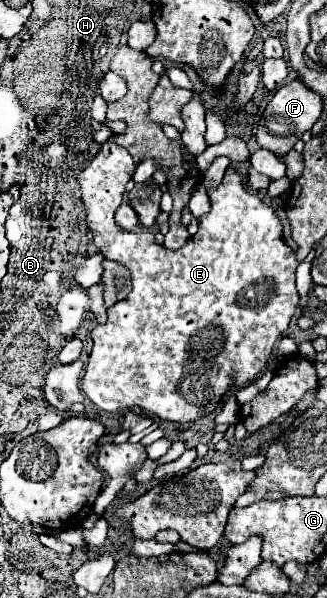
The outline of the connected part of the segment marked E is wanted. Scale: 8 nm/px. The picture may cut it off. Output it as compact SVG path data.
M112 141L104 143L102 151L96 155L96 159L84 169L78 173L78 183L80 183L80 191L82 191L82 203L86 205L86 223L88 223L88 229L92 231L92 241L94 245L98 247L100 253L106 255L106 259L112 259L112 261L118 261L122 263L124 267L130 269L132 273L132 293L128 293L128 297L116 305L112 305L108 309L108 321L104 325L98 325L94 327L92 331L92 353L90 353L90 359L88 359L88 365L86 365L86 373L84 373L84 379L82 379L82 389L84 393L88 395L88 399L102 411L122 411L122 409L134 409L134 411L142 411L142 413L152 413L160 419L166 419L166 421L174 421L174 423L192 423L208 413L214 413L220 409L220 401L224 399L224 395L232 393L232 391L238 391L240 387L244 387L246 383L254 381L266 367L268 359L270 359L270 353L274 349L274 343L282 337L282 333L288 329L288 323L298 307L298 293L296 293L296 283L294 283L294 273L296 273L296 267L298 267L298 261L294 257L294 251L282 241L282 223L278 219L278 215L274 213L274 209L266 203L262 203L256 195L248 193L248 189L244 187L242 183L242 177L238 173L234 173L232 169L226 171L222 183L216 187L216 189L210 189L208 195L210 195L210 203L212 203L212 209L208 215L204 215L200 219L200 229L194 237L188 239L188 243L178 249L178 251L170 251L166 247L160 247L154 243L154 235L152 233L134 233L134 231L124 231L116 225L114 221L114 213L116 209L120 207L122 203L122 197L124 197L124 191L126 191L126 183L130 181L132 173L134 173L136 165L132 161L132 157L128 155L128 151Z

